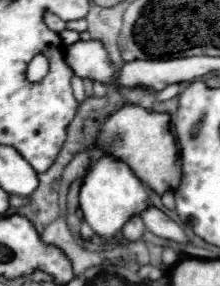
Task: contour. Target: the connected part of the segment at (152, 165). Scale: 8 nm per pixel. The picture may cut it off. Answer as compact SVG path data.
M123 106L115 114L111 114L103 124L97 150L129 164L135 176L141 182L149 184L149 188L153 188L157 194L163 194L169 188L175 190L181 180L181 160L177 158L175 136L167 114L149 112L141 106Z

